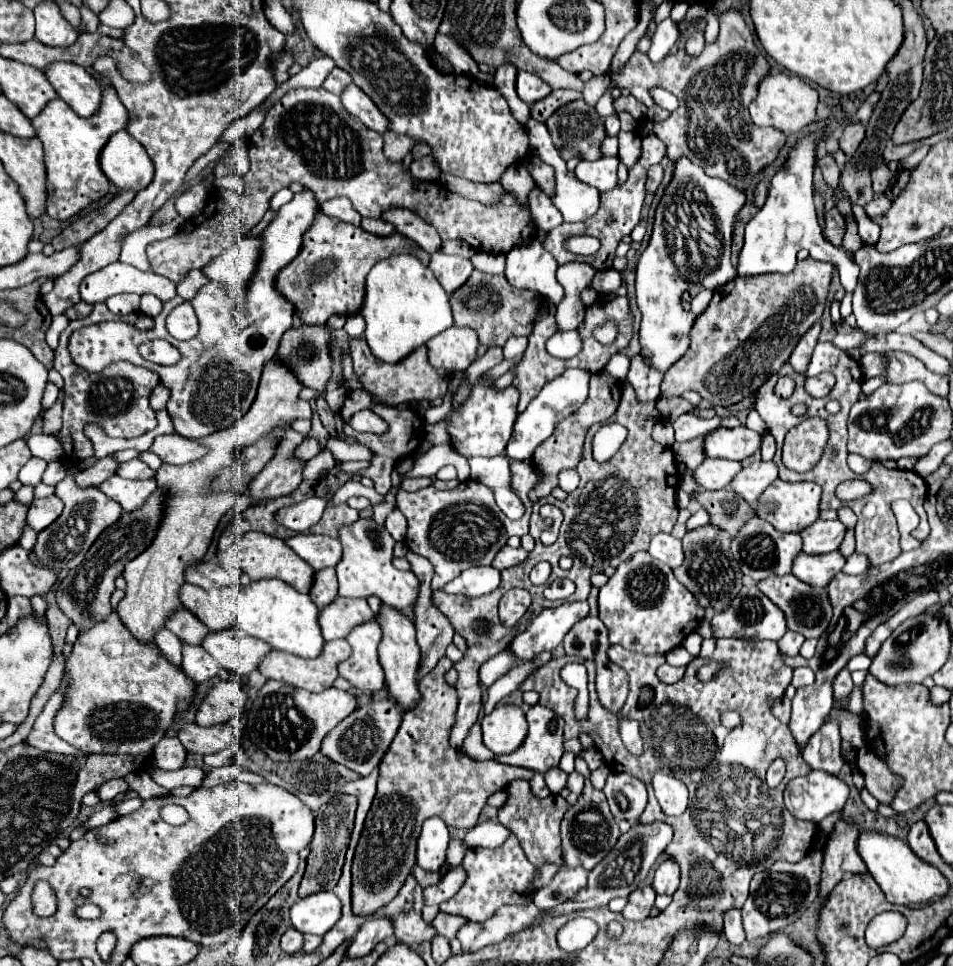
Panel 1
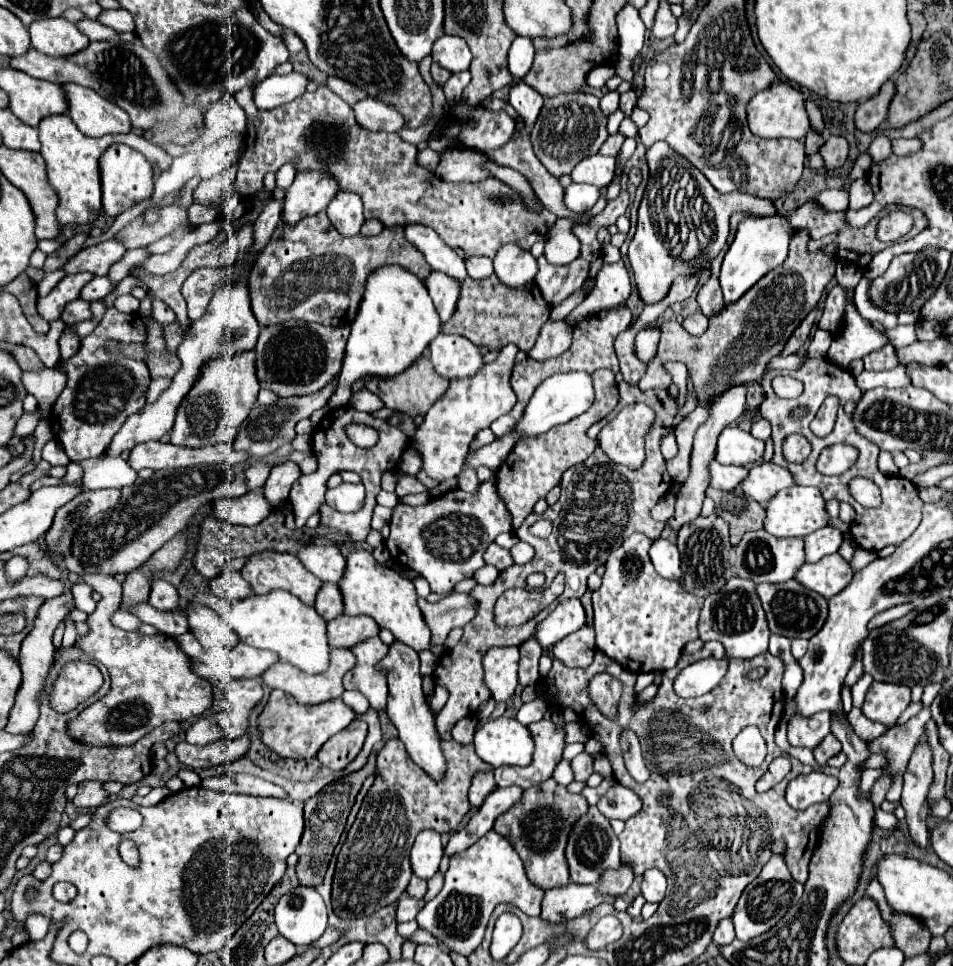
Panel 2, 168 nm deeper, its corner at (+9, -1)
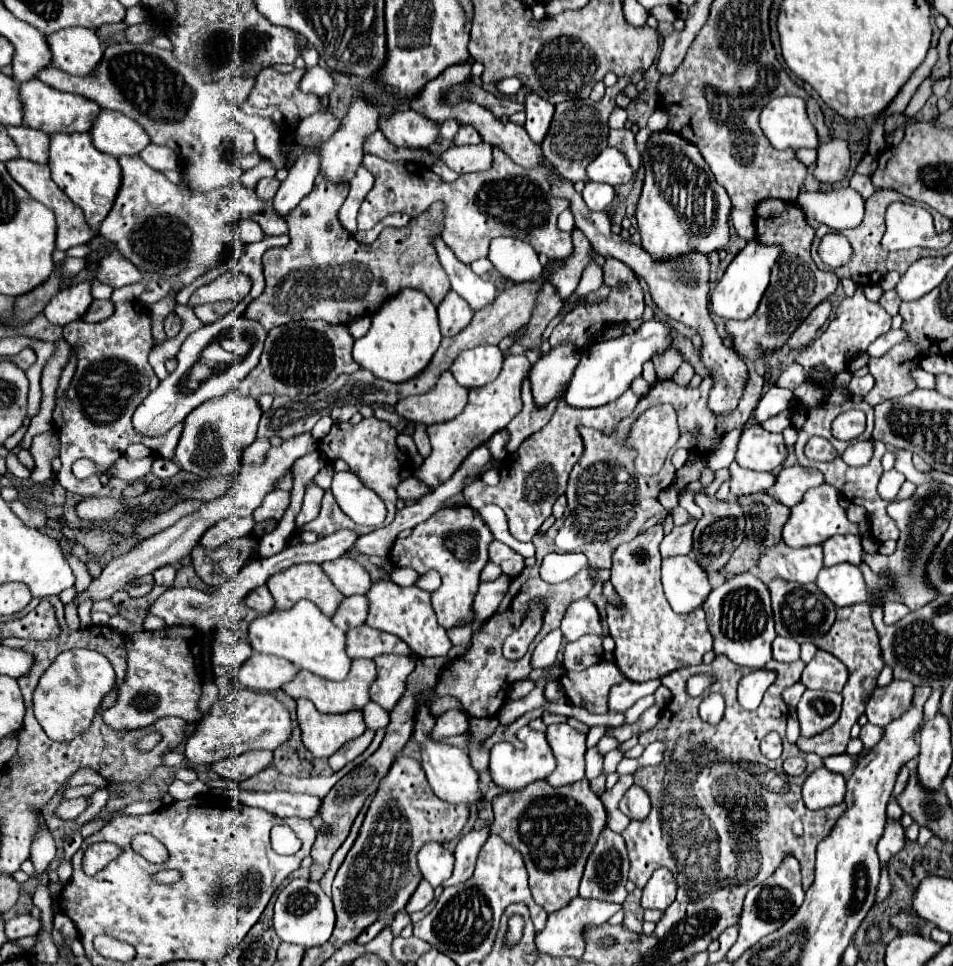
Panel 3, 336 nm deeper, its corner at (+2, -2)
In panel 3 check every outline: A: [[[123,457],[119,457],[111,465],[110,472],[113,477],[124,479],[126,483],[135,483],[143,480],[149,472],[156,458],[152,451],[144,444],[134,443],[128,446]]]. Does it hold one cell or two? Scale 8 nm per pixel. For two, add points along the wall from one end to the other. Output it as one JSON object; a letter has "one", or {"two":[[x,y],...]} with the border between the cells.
{"A":{"two":[[124,455],[135,459],[152,455]]}}

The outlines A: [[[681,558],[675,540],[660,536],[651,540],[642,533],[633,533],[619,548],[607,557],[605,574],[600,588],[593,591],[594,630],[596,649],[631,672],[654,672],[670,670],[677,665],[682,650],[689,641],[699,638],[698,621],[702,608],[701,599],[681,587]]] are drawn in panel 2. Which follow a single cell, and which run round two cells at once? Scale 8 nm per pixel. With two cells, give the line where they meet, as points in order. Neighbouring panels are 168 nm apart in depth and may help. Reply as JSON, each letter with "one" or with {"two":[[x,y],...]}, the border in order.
{"A":{"two":[[652,540],[647,553],[654,569],[663,577],[678,582]]}}

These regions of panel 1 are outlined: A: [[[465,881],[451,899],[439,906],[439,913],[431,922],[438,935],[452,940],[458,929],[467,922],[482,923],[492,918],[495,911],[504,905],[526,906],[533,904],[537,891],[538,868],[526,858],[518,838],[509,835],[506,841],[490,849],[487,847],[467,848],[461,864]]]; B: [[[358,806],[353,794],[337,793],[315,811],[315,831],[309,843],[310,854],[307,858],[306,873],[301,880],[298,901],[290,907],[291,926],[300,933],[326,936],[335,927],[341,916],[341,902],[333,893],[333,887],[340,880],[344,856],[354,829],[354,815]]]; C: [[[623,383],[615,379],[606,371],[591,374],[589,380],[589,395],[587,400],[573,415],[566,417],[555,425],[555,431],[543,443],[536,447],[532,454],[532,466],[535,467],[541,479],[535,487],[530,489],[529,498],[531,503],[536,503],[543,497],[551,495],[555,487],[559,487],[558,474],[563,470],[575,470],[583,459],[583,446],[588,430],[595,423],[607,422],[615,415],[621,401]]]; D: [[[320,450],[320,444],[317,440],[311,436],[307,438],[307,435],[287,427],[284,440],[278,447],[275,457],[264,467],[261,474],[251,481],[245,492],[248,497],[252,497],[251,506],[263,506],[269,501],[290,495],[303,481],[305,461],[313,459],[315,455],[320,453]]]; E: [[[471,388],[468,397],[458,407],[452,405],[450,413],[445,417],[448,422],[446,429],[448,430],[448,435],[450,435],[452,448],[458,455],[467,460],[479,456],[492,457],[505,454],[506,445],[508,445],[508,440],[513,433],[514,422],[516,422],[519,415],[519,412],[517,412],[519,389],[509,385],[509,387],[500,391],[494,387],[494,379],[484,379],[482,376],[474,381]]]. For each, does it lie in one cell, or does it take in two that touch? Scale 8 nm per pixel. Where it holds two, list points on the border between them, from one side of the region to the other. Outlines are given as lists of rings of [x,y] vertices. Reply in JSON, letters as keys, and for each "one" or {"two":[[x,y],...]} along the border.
{"A":{"two":[[439,912],[455,914],[467,921]]},"B":{"two":[[332,890],[320,890],[299,898]]},"C":"one","D":{"two":[[307,438],[292,451],[292,455],[296,459],[304,462]]},"E":"one"}

